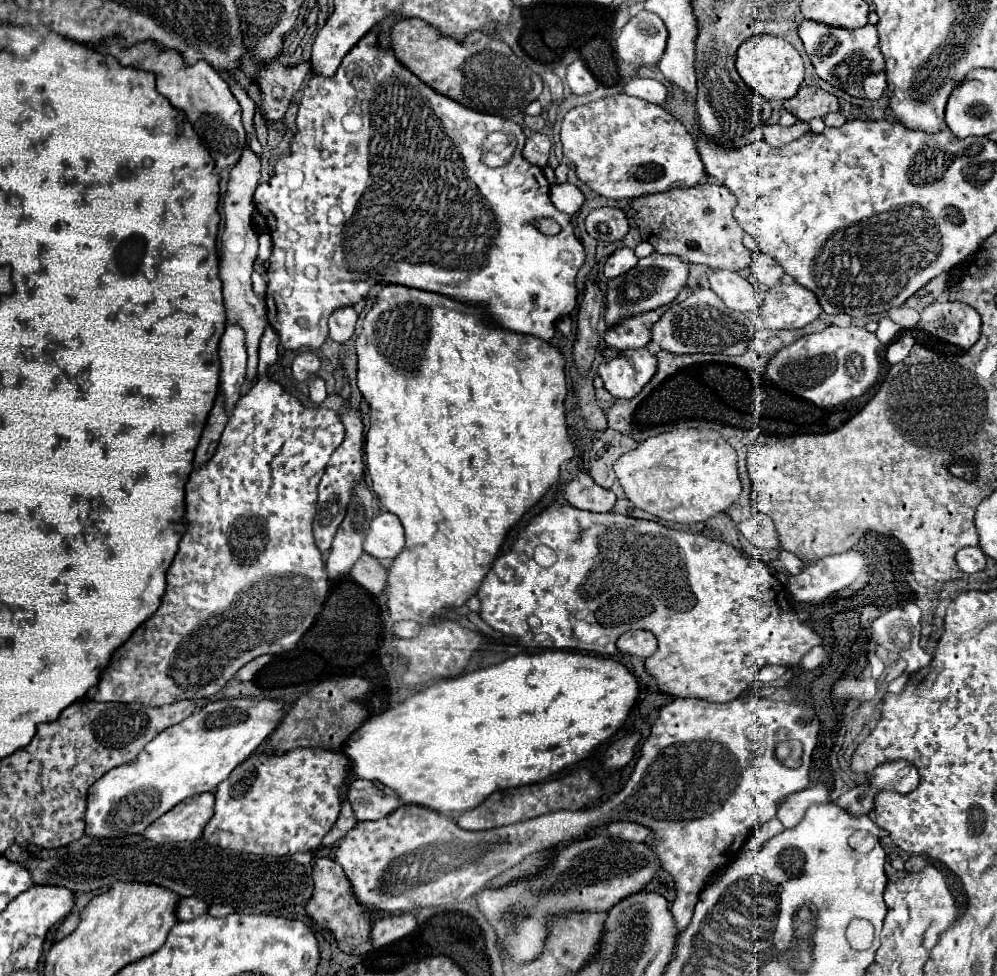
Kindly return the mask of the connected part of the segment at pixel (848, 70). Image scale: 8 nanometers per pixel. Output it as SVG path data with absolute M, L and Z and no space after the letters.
M802 20L798 34L804 42L806 54L810 56L816 68L816 74L822 80L856 98L870 98L870 100L882 98L888 82L884 74L884 56L880 54L876 26L866 24L864 28L858 30L844 30L844 28L818 24L812 20Z

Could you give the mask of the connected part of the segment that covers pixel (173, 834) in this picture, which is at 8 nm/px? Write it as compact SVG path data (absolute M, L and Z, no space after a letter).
M200 794L196 798L188 798L180 802L180 806L172 808L164 818L152 822L148 830L144 830L144 838L156 844L166 842L182 842L196 840L202 836L206 822L214 812L214 794Z

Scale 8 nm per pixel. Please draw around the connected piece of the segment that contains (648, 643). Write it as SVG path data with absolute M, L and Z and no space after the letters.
M630 630L618 638L616 646L620 652L648 658L656 650L656 638L652 638L652 634L646 630Z

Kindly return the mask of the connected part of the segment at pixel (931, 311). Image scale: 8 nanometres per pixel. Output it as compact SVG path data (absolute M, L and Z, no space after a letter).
M934 302L920 312L918 328L968 350L980 338L980 316L962 302Z

